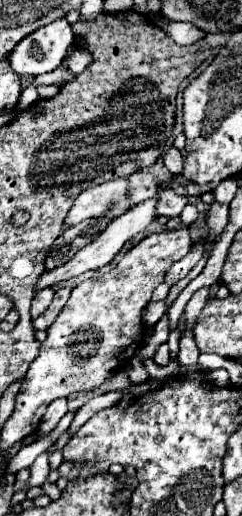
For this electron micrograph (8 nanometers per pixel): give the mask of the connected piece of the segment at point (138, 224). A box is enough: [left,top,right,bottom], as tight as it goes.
[35,198,157,292]

